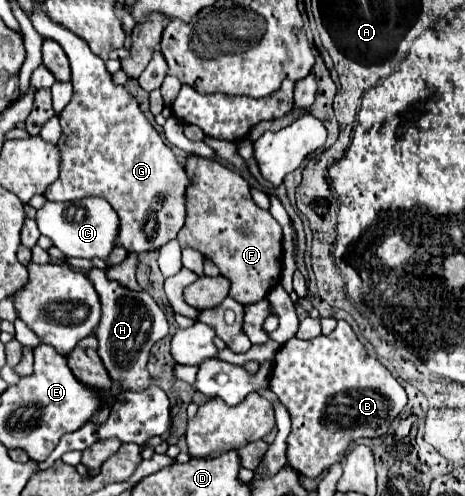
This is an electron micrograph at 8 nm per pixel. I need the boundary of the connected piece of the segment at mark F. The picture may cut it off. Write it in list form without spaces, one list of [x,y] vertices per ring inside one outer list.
[[[185,154],[183,166],[189,176],[189,188],[185,190],[185,226],[177,234],[181,248],[195,248],[209,256],[221,274],[233,282],[229,296],[239,304],[263,300],[281,280],[283,230],[279,222],[269,210],[253,202],[249,184],[241,174],[197,154]]]

